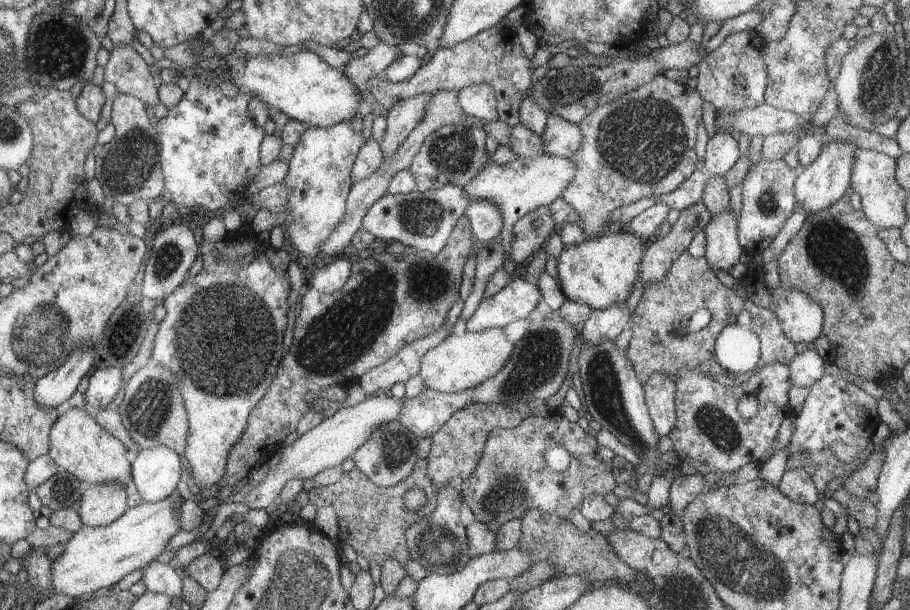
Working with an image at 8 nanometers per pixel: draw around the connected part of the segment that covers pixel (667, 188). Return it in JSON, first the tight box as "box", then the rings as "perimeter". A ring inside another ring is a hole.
{"box":[561,75,702,238],"perimeter":[[[658,75],[619,99],[597,106],[580,122],[583,134],[581,147],[570,158],[576,163],[577,173],[561,197],[581,216],[580,226],[588,232],[589,238],[600,236],[603,228],[611,224],[606,219],[614,209],[652,195],[670,194],[697,170],[694,144],[698,124],[702,120],[702,99],[696,89],[686,88],[685,84]]]}

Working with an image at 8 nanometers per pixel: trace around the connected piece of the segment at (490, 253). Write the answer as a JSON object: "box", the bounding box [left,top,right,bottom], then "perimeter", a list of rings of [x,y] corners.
{"box":[460,236,504,320],"perimeter":[[[500,236],[493,238],[483,244],[476,254],[475,281],[473,282],[472,293],[464,302],[464,307],[460,314],[461,320],[469,320],[478,305],[481,303],[482,294],[488,281],[498,268],[503,266],[504,253]]]}

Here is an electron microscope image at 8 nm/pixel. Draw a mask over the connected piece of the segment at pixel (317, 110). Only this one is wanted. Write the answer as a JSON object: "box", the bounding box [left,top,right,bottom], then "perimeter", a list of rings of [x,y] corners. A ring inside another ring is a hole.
{"box":[212,49,364,128],"perimeter":[[[232,49],[227,55],[220,55],[220,58],[223,60],[223,73],[218,75],[215,71],[212,71],[215,75],[222,77],[224,80],[226,80],[227,85],[234,86],[234,88],[238,88],[240,92],[248,94],[250,98],[257,97],[262,102],[265,102],[268,107],[274,106],[274,108],[278,108],[280,112],[284,112],[286,116],[288,116],[289,119],[294,119],[297,121],[300,121],[301,123],[304,123],[305,125],[312,127],[320,127],[320,128],[326,128],[335,124],[338,124],[342,121],[350,120],[352,117],[355,117],[355,114],[361,111],[361,113],[364,113],[360,107],[359,104],[362,100],[361,92],[359,96],[356,95],[356,92],[354,90],[356,89],[356,86],[354,83],[351,82],[350,79],[347,78],[347,76],[342,72],[341,68],[335,69],[330,67],[326,61],[322,60],[320,56],[318,56],[316,53],[313,53],[308,50],[304,51],[298,51],[297,53],[290,54],[290,55],[258,55],[258,56],[249,56],[247,59],[244,57],[241,57],[238,54],[238,51],[236,49]]]}

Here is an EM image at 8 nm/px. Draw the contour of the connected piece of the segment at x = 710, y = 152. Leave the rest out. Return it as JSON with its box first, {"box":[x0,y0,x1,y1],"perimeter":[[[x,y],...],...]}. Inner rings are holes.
{"box":[703,133,739,177],"perimeter":[[[718,133],[707,142],[703,168],[708,177],[723,177],[739,158],[738,140],[728,133]]]}

